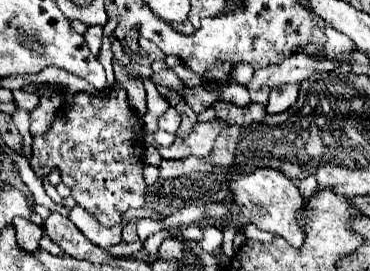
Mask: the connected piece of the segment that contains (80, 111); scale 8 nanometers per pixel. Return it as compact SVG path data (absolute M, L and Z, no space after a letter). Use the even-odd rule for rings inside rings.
M114 85L110 91L110 99L78 93L72 107L58 111L48 133L34 137L30 157L30 165L38 177L58 167L62 183L72 189L76 203L96 215L106 227L120 225L122 215L130 208L143 207L146 199L146 183L142 177L144 129L140 117L130 109L122 87Z

